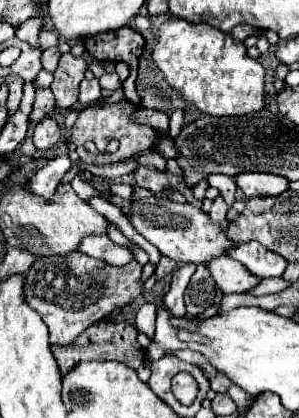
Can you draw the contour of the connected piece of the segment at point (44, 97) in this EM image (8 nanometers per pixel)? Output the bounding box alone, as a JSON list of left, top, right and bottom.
[29,87,55,121]

